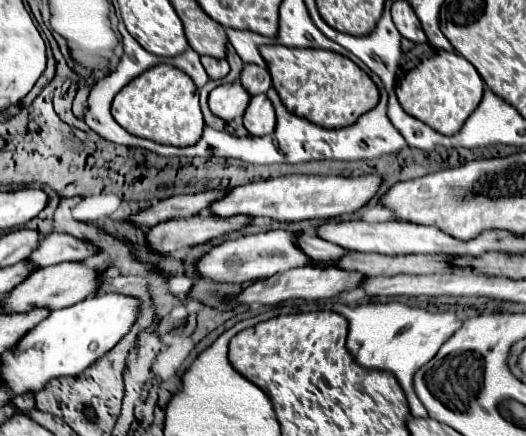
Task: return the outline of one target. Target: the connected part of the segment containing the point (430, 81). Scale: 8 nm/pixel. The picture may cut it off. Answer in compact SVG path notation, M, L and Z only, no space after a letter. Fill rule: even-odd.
M416 47L406 55L406 65L412 67L404 67L400 75L400 81L396 85L398 101L406 113L430 125L434 131L442 135L454 135L464 125L468 115L478 107L484 91L484 81L474 65L462 55L434 47L432 53L426 53L422 49L424 47Z

